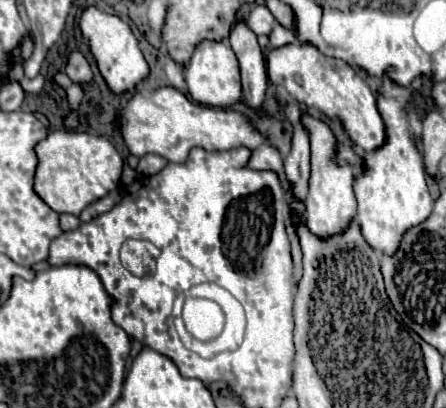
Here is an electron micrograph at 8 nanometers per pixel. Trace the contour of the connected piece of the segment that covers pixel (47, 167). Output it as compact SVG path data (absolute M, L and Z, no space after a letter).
M50 131L44 141L36 145L38 169L34 189L42 201L56 213L80 215L84 207L102 199L112 189L118 187L124 159L116 147L100 135L80 133L80 131Z

